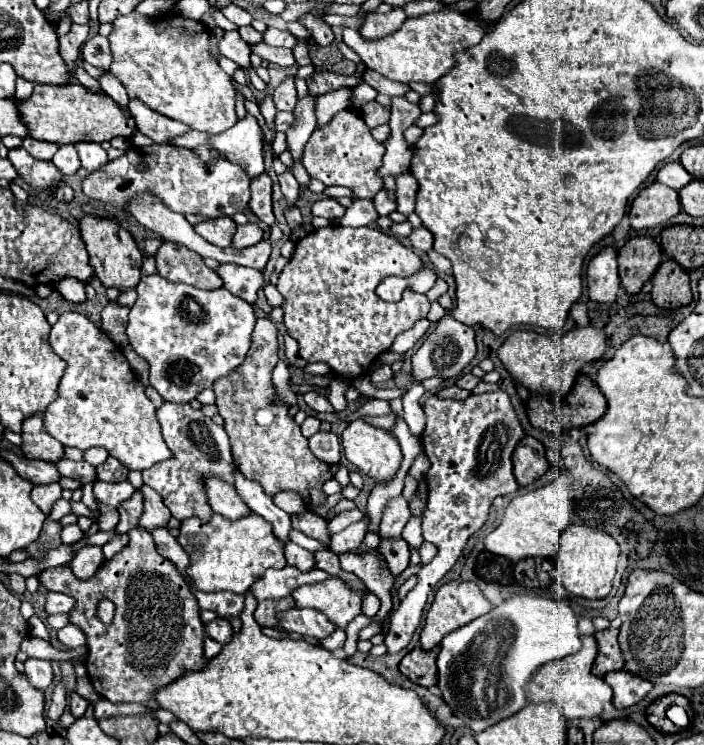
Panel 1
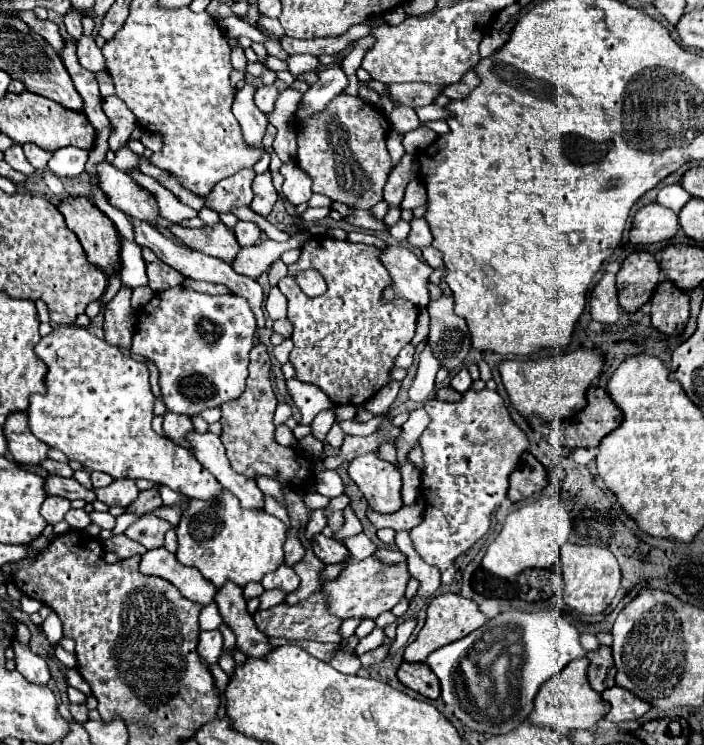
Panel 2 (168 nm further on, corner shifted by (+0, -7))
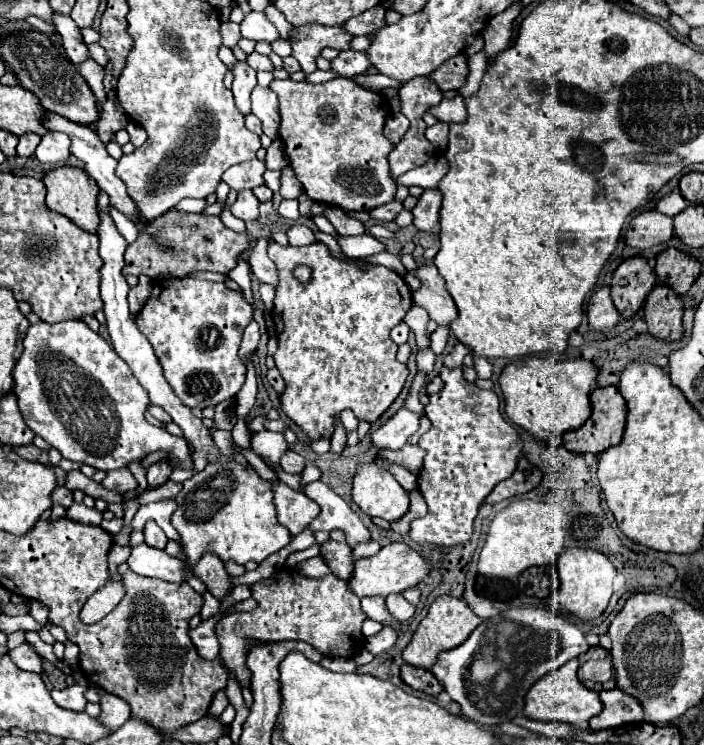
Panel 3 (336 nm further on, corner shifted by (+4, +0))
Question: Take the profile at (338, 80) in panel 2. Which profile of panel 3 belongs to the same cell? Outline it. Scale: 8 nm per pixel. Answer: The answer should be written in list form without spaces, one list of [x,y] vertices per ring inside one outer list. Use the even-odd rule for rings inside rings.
[[[344,50],[330,62],[330,70],[344,78],[364,74],[368,68],[370,68],[370,62],[366,58],[366,52],[354,52],[354,50]]]

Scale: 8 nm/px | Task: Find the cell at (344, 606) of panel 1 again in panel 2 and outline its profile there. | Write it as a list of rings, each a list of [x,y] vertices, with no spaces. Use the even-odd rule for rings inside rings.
[[[368,557],[362,561],[350,561],[334,581],[328,581],[322,585],[322,591],[328,595],[328,601],[330,601],[328,609],[336,617],[376,619],[380,613],[390,611],[404,597],[404,589],[408,581],[410,581],[408,563],[388,565],[388,563],[382,563],[378,557]]]

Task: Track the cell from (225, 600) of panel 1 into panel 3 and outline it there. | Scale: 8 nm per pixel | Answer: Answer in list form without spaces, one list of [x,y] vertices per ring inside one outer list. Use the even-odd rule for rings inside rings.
[[[140,544],[132,548],[128,566],[132,572],[142,576],[152,576],[176,584],[186,582],[186,564],[180,558],[174,558],[164,550],[152,548],[148,544]]]

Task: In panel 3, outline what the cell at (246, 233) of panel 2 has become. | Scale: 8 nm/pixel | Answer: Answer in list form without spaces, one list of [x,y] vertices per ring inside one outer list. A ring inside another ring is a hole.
[[[244,190],[238,194],[236,202],[232,204],[232,214],[244,222],[250,222],[250,220],[256,220],[258,218],[258,198],[254,198],[252,190]]]

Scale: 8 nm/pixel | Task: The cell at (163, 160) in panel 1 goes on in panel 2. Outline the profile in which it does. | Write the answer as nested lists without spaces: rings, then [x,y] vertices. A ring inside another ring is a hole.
[[[240,169],[232,177],[222,179],[206,197],[206,205],[216,213],[228,213],[236,207],[250,205],[254,177],[254,169]]]

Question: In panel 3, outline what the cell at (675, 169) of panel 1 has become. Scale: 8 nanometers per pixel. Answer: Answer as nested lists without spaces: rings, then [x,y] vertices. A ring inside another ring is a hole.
[[[674,190],[674,192],[670,192],[670,194],[666,194],[666,196],[662,196],[662,198],[658,200],[656,210],[662,212],[662,214],[668,214],[668,216],[676,216],[676,214],[680,214],[686,206],[688,206],[688,200],[686,200],[678,190]]]

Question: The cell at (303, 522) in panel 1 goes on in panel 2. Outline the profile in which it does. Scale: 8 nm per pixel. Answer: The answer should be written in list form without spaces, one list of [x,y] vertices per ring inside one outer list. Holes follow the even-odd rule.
[[[322,533],[314,539],[314,553],[322,563],[344,563],[350,557],[348,549],[340,541],[334,537],[324,537]]]

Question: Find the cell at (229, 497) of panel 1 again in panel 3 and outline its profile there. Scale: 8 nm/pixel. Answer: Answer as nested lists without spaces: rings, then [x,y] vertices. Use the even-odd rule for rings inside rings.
[[[66,320],[56,324],[40,322],[28,328],[24,336],[24,352],[14,368],[14,394],[18,398],[18,406],[26,426],[36,436],[44,438],[52,448],[60,450],[60,454],[68,460],[110,472],[126,468],[132,462],[140,462],[152,452],[166,450],[168,464],[172,468],[194,470],[192,454],[184,438],[172,436],[164,428],[146,422],[144,412],[150,400],[148,394],[144,394],[140,382],[136,382],[132,368],[100,334],[90,330],[82,320]]]

